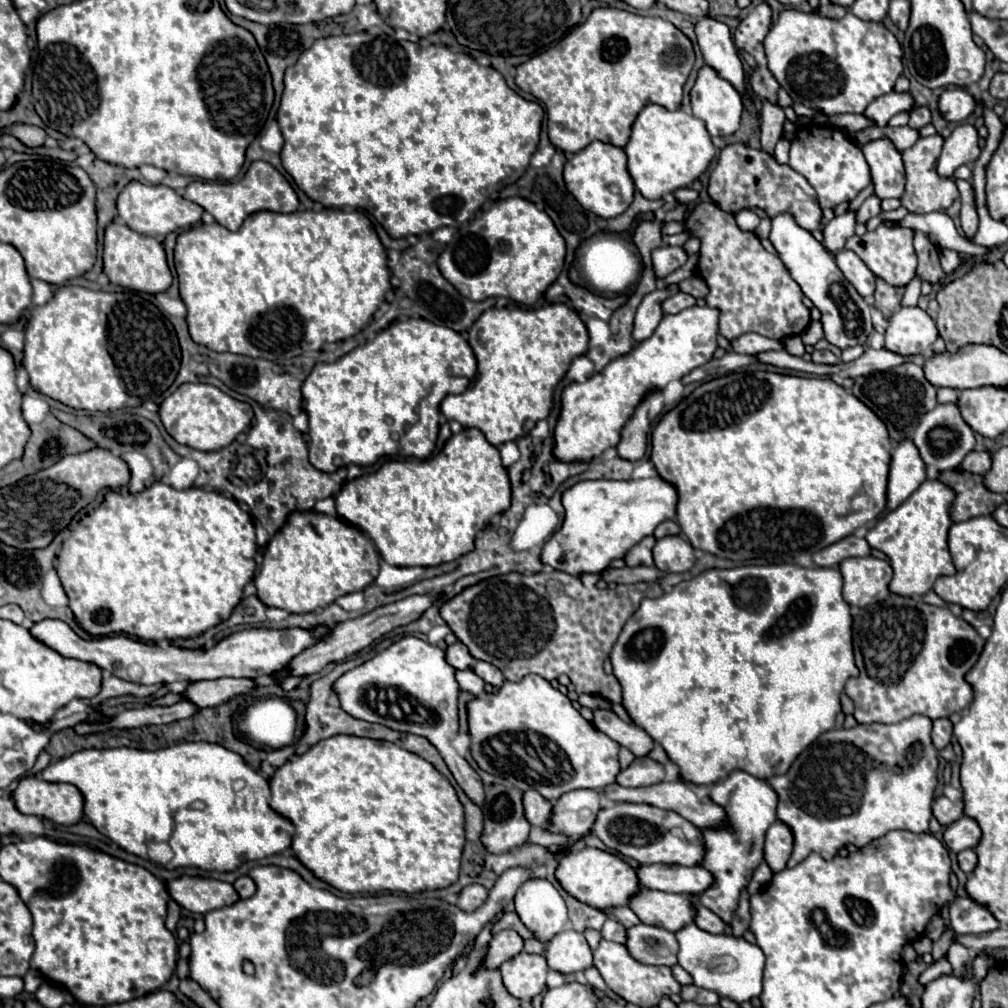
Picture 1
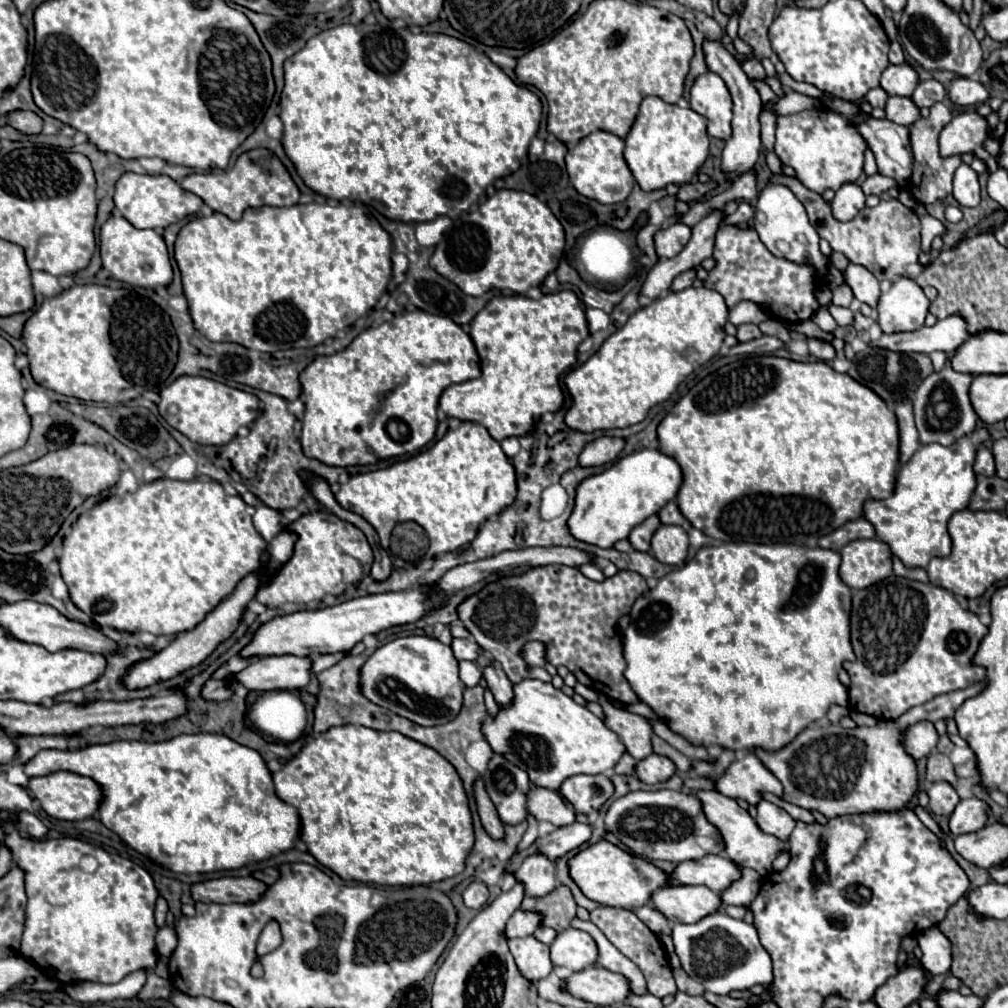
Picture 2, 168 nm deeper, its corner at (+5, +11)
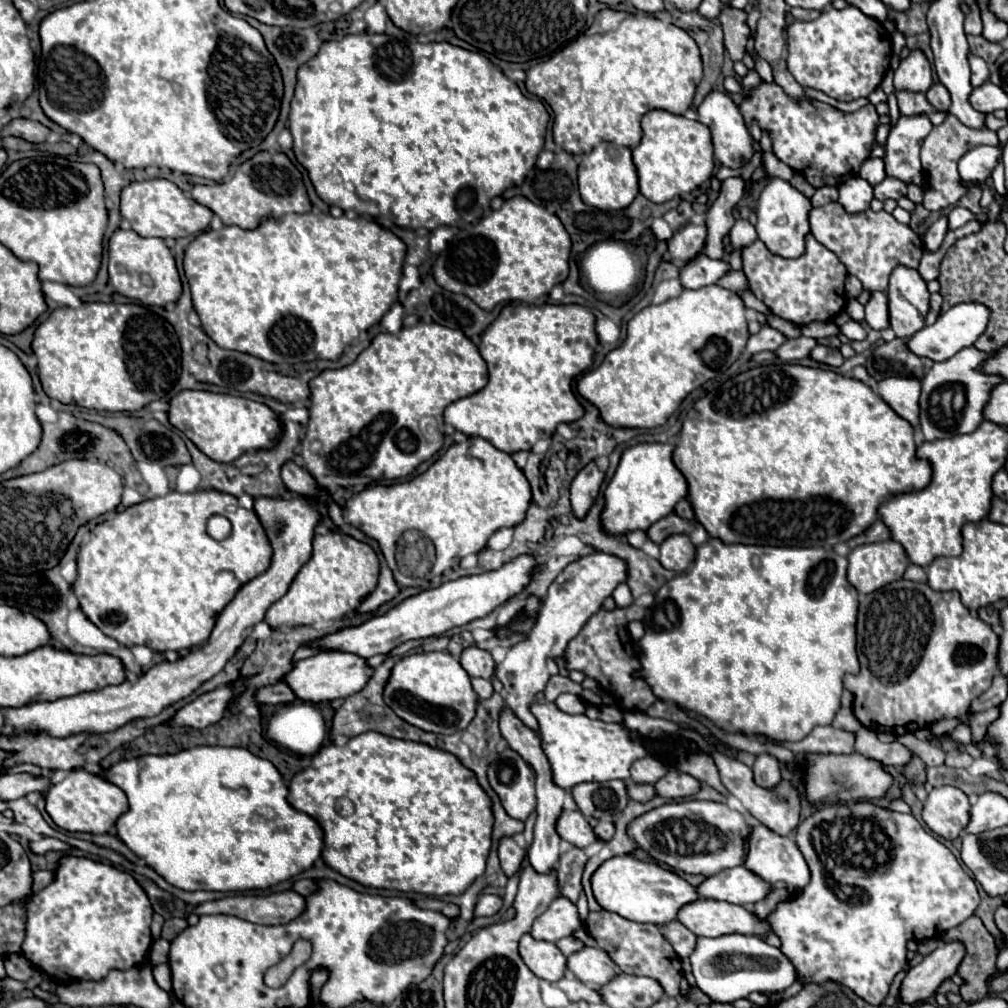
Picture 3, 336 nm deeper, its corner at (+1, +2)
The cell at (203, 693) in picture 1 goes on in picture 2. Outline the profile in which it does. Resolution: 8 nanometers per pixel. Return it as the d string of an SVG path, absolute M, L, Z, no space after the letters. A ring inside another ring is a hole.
M297 655L263 657L257 663L249 665L245 671L237 673L237 679L251 691L273 691L273 689L299 691L307 687L313 677L311 665L313 657Z

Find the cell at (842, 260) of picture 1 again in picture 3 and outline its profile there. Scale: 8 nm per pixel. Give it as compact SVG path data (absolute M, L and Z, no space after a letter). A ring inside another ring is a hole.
M885 292L871 294L869 302L865 304L865 320L875 330L889 328L889 312L887 312L887 294Z

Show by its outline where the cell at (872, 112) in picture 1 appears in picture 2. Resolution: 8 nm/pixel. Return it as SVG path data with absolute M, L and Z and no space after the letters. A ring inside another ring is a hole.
M909 63L901 65L889 65L881 75L881 87L889 95L903 95L909 97L919 83L917 71Z

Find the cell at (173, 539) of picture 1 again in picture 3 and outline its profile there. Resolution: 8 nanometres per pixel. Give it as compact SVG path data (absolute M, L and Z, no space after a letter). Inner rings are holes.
M171 490L161 498L123 508L91 530L89 542L79 548L77 580L69 595L77 596L83 614L97 628L123 646L145 644L157 652L181 652L207 642L217 614L233 600L245 582L263 574L269 568L269 562L271 544L257 514L241 508L235 496L215 490L197 490L191 494ZM213 514L225 516L233 526L231 534L221 542L207 534L207 520Z

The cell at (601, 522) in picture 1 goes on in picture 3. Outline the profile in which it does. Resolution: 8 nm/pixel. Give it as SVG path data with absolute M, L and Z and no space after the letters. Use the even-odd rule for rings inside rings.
M637 444L621 456L619 468L605 488L601 526L609 536L623 536L631 530L647 530L659 518L673 512L675 504L687 496L685 476L671 460L671 444Z

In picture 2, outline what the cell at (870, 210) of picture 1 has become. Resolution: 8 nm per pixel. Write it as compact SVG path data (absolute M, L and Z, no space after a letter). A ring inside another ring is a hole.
M875 173L875 175L867 177L865 183L863 183L861 187L863 187L865 195L881 195L883 191L887 191L887 189L891 189L891 187L897 187L897 181L895 181L895 179L889 179L889 177L883 177L883 175L879 175L879 173Z

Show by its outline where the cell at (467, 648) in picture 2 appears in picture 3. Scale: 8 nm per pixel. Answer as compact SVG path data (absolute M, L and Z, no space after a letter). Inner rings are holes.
M469 646L461 654L461 666L469 676L477 678L491 678L495 672L495 662L487 650L481 650L477 646Z

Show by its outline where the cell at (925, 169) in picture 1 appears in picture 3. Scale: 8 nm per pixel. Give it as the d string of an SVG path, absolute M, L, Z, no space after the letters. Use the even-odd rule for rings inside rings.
M947 116L943 124L933 126L929 136L921 144L921 164L925 172L925 192L923 192L923 206L929 211L941 211L943 208L955 206L961 196L967 194L967 186L959 178L957 162L963 154L973 150L975 146L997 146L999 138L995 132L983 128L983 130L971 130L963 126L955 116Z

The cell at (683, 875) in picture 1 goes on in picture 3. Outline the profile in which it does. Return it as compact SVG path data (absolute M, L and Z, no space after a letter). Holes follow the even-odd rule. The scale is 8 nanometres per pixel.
M735 866L731 870L723 870L721 874L705 878L695 890L701 898L713 898L749 906L765 898L771 886L753 872L749 872L745 866Z

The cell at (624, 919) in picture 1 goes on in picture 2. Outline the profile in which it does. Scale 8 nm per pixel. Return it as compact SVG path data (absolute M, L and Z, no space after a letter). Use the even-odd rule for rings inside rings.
M639 907L635 911L635 915L657 935L671 935L671 921L661 913L657 911L655 907Z

